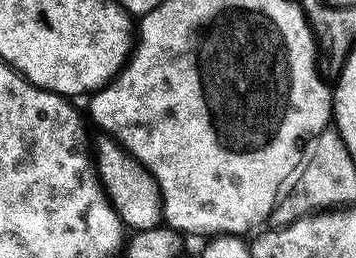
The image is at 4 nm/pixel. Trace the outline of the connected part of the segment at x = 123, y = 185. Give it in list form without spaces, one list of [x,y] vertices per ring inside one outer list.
[[[105,133],[99,136],[94,143],[92,163],[96,168],[96,176],[101,189],[105,192],[105,199],[120,217],[123,228],[135,232],[159,226],[163,222],[162,194],[152,173],[148,173],[148,169],[140,160],[130,156],[129,151],[122,144],[117,143]]]

